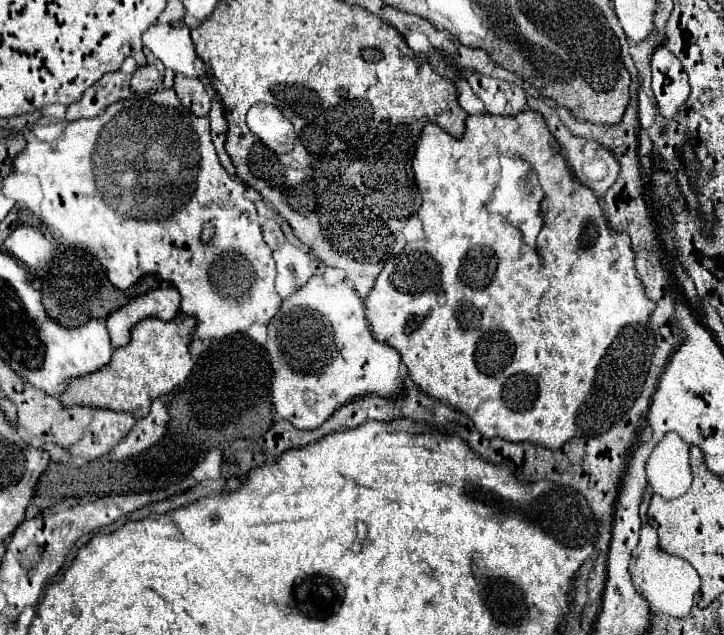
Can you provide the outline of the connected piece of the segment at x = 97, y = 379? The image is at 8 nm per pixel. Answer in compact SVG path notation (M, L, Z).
M177 317L173 321L143 319L133 327L131 341L113 351L113 359L101 371L93 375L73 379L69 387L61 393L61 403L65 407L85 405L101 407L113 411L129 411L135 417L145 417L149 413L151 401L173 391L175 385L185 381L193 369L193 359L189 353L191 331L195 327L193 317Z

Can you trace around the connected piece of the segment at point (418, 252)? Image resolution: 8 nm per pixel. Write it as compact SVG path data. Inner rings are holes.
M523 111L513 117L473 115L467 119L467 129L461 139L451 137L435 123L427 123L423 127L417 147L415 147L413 173L415 173L417 189L423 197L423 203L421 203L421 209L417 215L423 221L425 237L421 241L407 243L407 247L399 253L399 257L393 257L391 265L385 267L381 271L381 275L377 277L375 287L371 289L367 303L365 303L365 315L371 325L373 337L381 343L391 345L395 351L399 351L401 361L405 363L411 381L423 393L427 393L443 403L449 403L451 407L469 415L469 419L473 419L475 427L485 437L501 437L501 439L515 441L515 443L529 441L529 443L543 445L549 449L559 449L565 441L569 441L573 437L597 437L597 435L601 435L601 431L603 433L609 431L617 423L617 417L619 417L617 407L615 407L615 393L609 393L609 387L621 385L623 393L625 393L625 381L619 379L617 373L631 369L631 365L635 365L635 363L641 365L643 361L649 361L653 355L653 333L651 333L649 321L647 321L649 313L653 311L653 301L649 301L645 297L643 285L635 273L629 237L623 233L615 233L605 223L597 197L585 185L577 183L577 179L571 175L571 171L567 169L565 157L561 153L561 147L555 141L555 137L549 133L543 117L533 111ZM519 179L527 179L531 195L523 195L523 191L517 187Z

